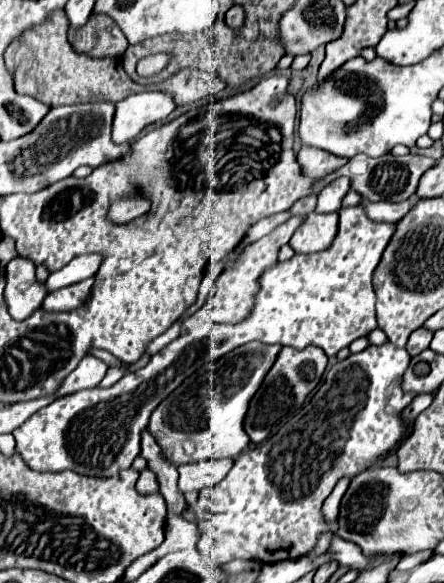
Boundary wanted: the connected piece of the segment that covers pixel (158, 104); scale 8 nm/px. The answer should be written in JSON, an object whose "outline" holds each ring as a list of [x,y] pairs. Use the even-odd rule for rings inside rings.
{"outline":[[[141,91],[125,97],[117,103],[113,141],[119,145],[131,141],[143,131],[143,127],[163,121],[175,107],[177,105],[173,101],[173,95],[163,91]]]}

